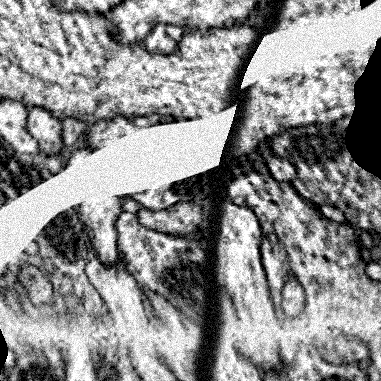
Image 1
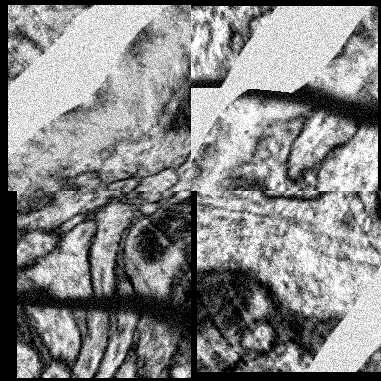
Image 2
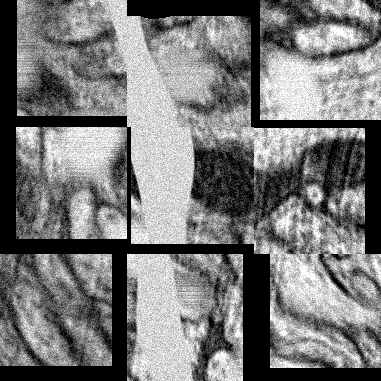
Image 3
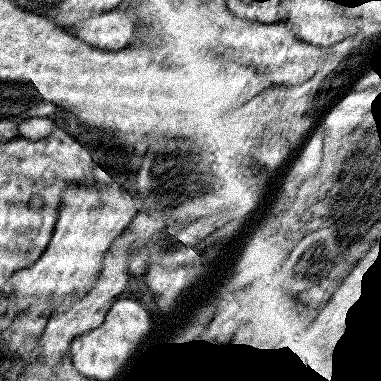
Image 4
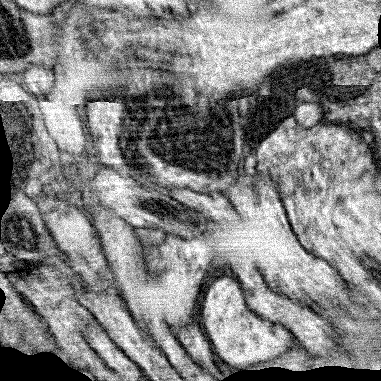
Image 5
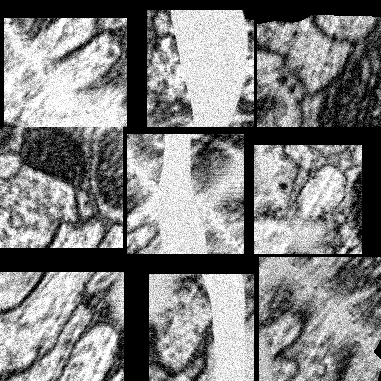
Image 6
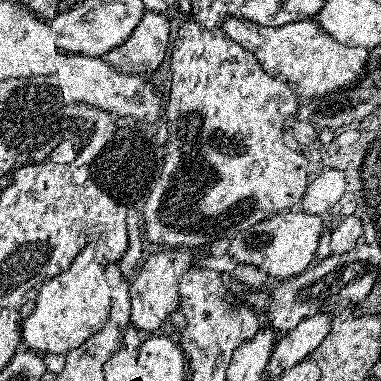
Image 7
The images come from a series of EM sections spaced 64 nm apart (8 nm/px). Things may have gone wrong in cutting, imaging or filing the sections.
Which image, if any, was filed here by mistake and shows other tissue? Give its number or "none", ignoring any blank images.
none

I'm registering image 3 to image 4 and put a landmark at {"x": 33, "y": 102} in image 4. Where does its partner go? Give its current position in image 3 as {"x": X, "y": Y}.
{"x": 318, "y": 165}

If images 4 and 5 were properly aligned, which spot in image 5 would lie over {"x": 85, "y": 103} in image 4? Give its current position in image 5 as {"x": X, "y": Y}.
{"x": 258, "y": 69}

